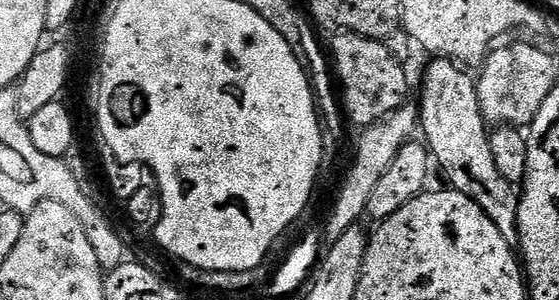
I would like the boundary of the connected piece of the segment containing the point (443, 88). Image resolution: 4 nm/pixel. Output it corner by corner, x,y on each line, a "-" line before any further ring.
434,57
433,62
425,70
425,75
421,78
421,102
419,101
419,130
423,135
423,141
431,155
432,161
439,169
445,173
445,178
450,187
459,191
463,196
475,200
483,212
487,212
487,220
499,228
503,240
512,247
518,245
517,241
517,213
519,212
519,190
514,183
503,180
503,175
495,165
495,159
491,153
491,144
489,143
490,131
487,129
487,123
481,117
481,106
477,103
477,84
471,77
464,74
458,63
451,58

